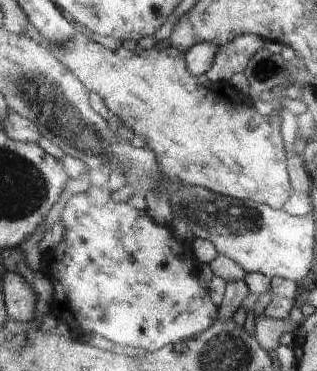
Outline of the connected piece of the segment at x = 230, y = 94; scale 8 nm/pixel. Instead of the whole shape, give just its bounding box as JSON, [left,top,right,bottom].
[28,23,294,210]

